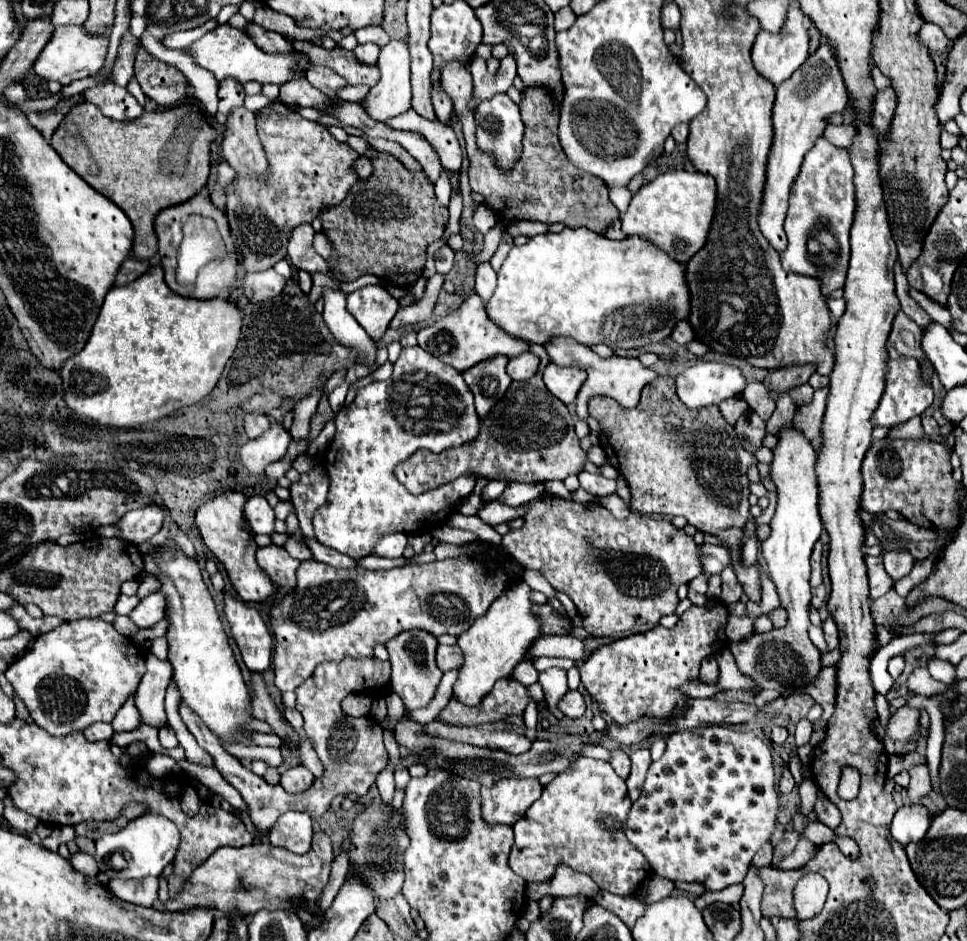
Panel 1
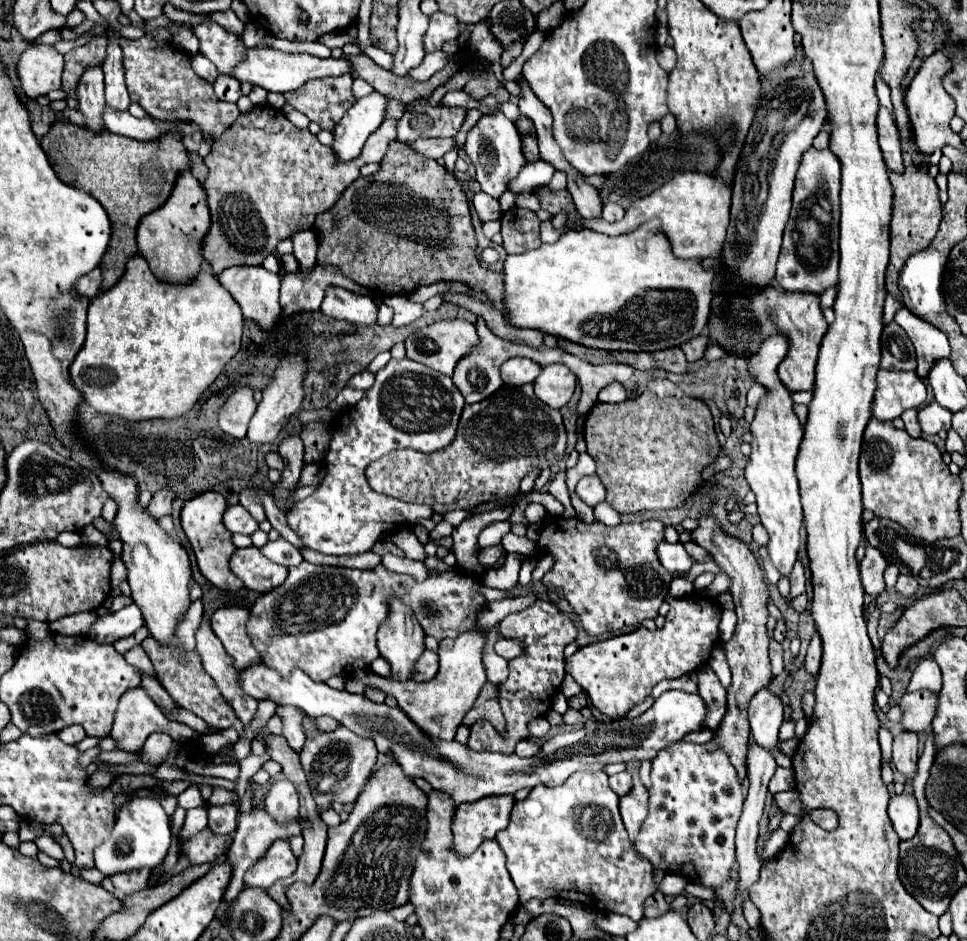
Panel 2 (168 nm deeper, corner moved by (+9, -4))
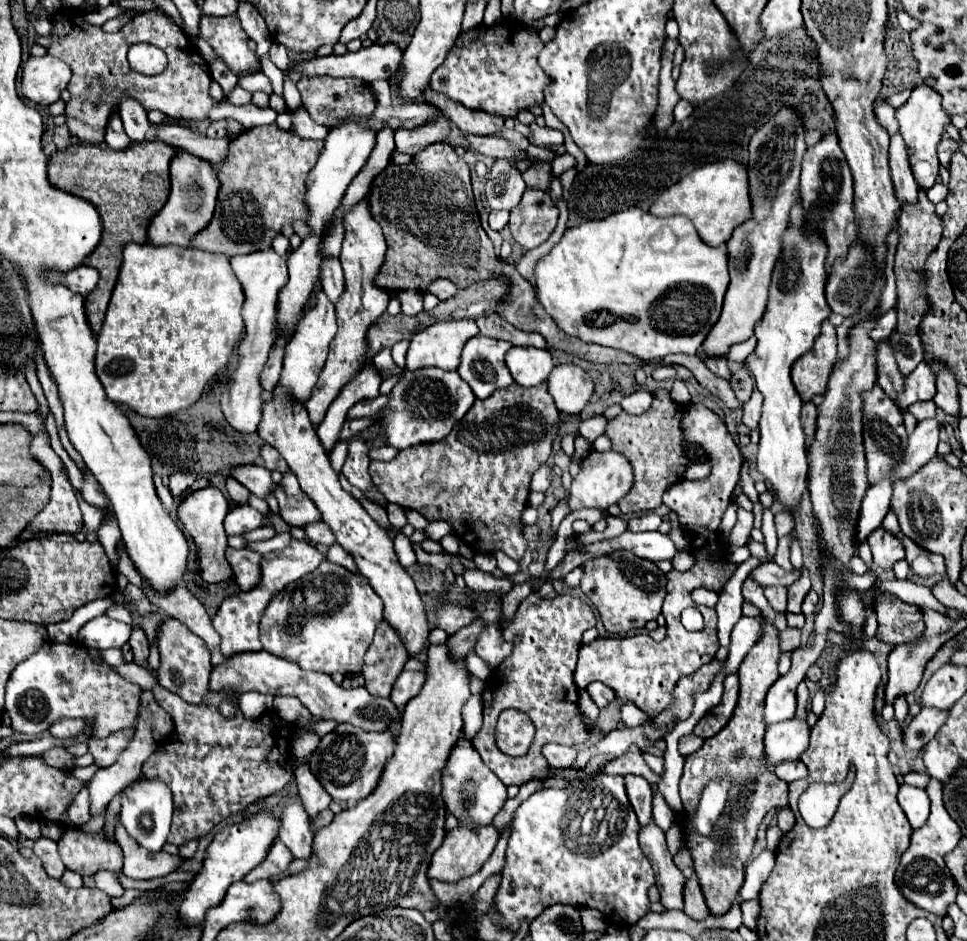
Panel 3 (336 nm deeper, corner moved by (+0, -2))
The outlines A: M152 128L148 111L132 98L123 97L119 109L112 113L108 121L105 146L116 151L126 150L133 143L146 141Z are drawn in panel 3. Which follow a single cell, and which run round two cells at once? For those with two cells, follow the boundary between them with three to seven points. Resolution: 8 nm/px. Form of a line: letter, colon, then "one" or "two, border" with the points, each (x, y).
A: two, border (118, 110), (122, 127), (133, 142)

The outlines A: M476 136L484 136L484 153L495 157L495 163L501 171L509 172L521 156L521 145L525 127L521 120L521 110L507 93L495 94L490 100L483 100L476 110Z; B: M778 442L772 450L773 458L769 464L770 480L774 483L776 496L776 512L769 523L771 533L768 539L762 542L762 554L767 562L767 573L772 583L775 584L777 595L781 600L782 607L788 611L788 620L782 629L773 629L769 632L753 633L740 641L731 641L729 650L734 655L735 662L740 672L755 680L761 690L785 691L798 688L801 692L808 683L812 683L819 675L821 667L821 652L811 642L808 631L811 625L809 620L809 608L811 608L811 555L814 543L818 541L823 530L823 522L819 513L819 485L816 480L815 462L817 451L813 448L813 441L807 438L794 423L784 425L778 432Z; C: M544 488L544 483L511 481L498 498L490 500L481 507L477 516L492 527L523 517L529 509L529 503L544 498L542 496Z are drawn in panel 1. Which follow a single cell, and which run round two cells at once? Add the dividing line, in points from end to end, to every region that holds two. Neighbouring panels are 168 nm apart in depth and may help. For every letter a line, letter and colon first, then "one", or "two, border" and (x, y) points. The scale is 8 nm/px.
A: one
B: one
C: two, border (493, 499), (510, 506), (527, 504)

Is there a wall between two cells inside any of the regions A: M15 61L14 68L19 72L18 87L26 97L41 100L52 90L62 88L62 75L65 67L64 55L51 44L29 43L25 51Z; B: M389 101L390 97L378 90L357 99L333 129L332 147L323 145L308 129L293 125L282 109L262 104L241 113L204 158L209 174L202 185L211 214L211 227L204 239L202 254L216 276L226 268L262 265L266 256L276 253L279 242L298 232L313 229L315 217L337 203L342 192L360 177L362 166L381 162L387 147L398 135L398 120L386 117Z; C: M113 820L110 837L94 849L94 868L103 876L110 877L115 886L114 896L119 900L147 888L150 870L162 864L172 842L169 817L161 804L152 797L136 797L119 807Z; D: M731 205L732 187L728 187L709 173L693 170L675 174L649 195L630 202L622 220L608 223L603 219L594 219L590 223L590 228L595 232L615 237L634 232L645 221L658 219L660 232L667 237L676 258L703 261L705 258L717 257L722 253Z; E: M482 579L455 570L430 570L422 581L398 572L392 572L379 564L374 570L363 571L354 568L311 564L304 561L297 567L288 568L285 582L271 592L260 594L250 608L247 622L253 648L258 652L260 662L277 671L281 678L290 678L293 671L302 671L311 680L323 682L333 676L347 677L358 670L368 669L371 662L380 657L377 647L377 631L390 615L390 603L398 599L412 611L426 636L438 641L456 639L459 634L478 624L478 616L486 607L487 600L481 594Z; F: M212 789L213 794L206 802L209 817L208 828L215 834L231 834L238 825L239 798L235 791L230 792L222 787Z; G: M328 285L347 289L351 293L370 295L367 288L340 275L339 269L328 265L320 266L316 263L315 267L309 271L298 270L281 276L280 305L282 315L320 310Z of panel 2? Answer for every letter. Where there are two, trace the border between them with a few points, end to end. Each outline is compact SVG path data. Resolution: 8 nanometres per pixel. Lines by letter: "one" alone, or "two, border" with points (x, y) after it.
A: one
B: two, border (386, 117), (366, 139), (360, 154), (352, 159), (347, 161), (339, 159), (332, 147)
C: two, border (150, 869), (142, 867), (137, 870), (114, 874), (110, 877)
D: one
E: one
F: two, border (237, 803), (229, 802), (221, 805), (207, 806)
G: one

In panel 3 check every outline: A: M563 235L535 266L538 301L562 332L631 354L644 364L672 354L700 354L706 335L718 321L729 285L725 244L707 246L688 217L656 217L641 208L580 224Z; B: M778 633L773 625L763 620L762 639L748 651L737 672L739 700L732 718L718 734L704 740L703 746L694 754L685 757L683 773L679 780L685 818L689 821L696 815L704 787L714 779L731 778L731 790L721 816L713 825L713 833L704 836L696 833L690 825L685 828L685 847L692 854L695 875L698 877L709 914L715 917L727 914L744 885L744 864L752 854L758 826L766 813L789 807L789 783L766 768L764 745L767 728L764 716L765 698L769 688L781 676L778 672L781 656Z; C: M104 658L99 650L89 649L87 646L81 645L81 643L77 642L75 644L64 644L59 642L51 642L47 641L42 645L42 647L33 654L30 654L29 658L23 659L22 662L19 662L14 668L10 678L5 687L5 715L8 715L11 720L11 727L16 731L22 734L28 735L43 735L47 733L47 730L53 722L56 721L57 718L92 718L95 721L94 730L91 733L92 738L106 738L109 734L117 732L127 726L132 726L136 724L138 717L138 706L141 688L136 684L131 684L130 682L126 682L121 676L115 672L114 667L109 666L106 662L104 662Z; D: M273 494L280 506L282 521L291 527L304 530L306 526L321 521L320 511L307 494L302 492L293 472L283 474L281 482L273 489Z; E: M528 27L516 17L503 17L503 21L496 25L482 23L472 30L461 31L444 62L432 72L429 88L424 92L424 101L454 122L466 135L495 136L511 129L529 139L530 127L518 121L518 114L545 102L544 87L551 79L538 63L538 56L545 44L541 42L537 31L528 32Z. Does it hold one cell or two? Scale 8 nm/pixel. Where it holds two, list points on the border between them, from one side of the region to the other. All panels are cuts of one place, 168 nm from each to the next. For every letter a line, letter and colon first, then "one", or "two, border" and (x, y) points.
A: one
B: one
C: one
D: one
E: two, border (429, 89), (468, 108), (516, 119)

